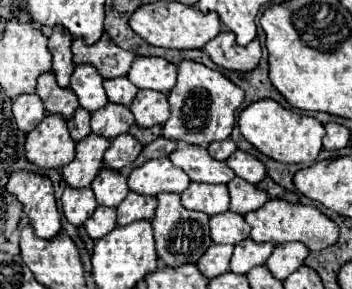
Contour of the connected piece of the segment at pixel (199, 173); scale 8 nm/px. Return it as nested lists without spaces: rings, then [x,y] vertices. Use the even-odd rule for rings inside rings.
[[[184,145],[170,155],[170,161],[184,169],[192,181],[200,183],[228,183],[232,181],[234,171],[226,165],[226,161],[212,159],[204,147]]]

